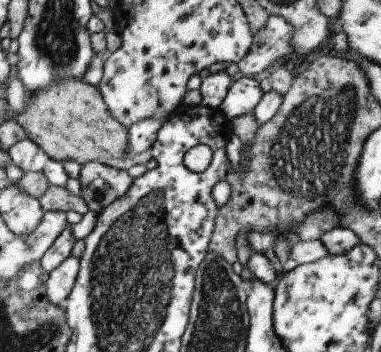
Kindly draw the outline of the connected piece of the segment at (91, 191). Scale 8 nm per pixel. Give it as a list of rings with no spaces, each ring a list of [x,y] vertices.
[[[94,161],[82,166],[78,181],[81,185],[79,195],[88,204],[90,211],[102,212],[128,193],[134,179],[127,171]]]

